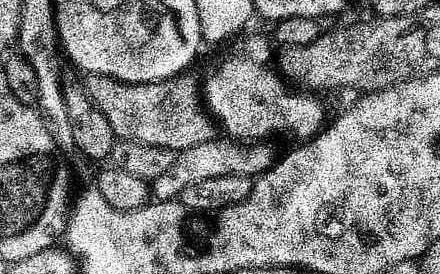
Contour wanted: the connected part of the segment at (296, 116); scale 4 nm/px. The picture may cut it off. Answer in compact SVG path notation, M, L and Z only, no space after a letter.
M247 35L239 40L236 52L222 60L220 68L209 77L208 87L206 83L208 114L228 139L240 144L263 144L272 141L275 135L293 135L296 141L316 138L326 127L324 103L320 100L323 98L300 89L290 91L285 78L272 69L271 45L260 35Z

